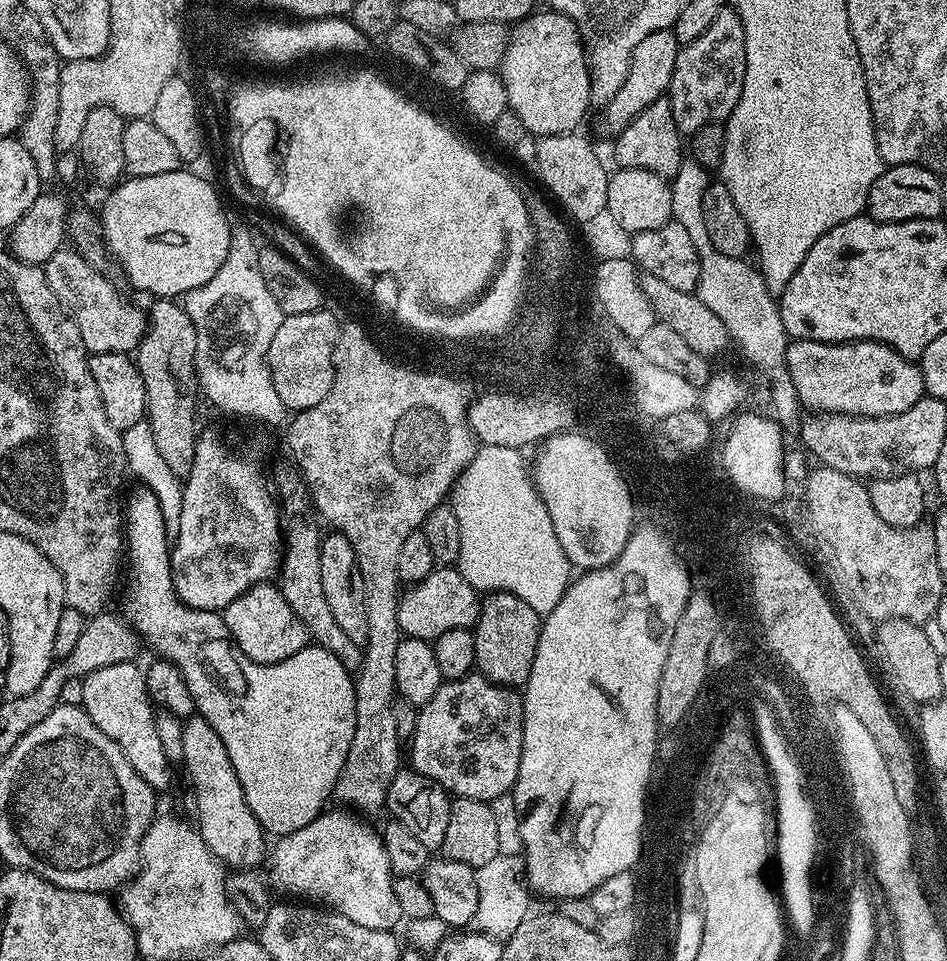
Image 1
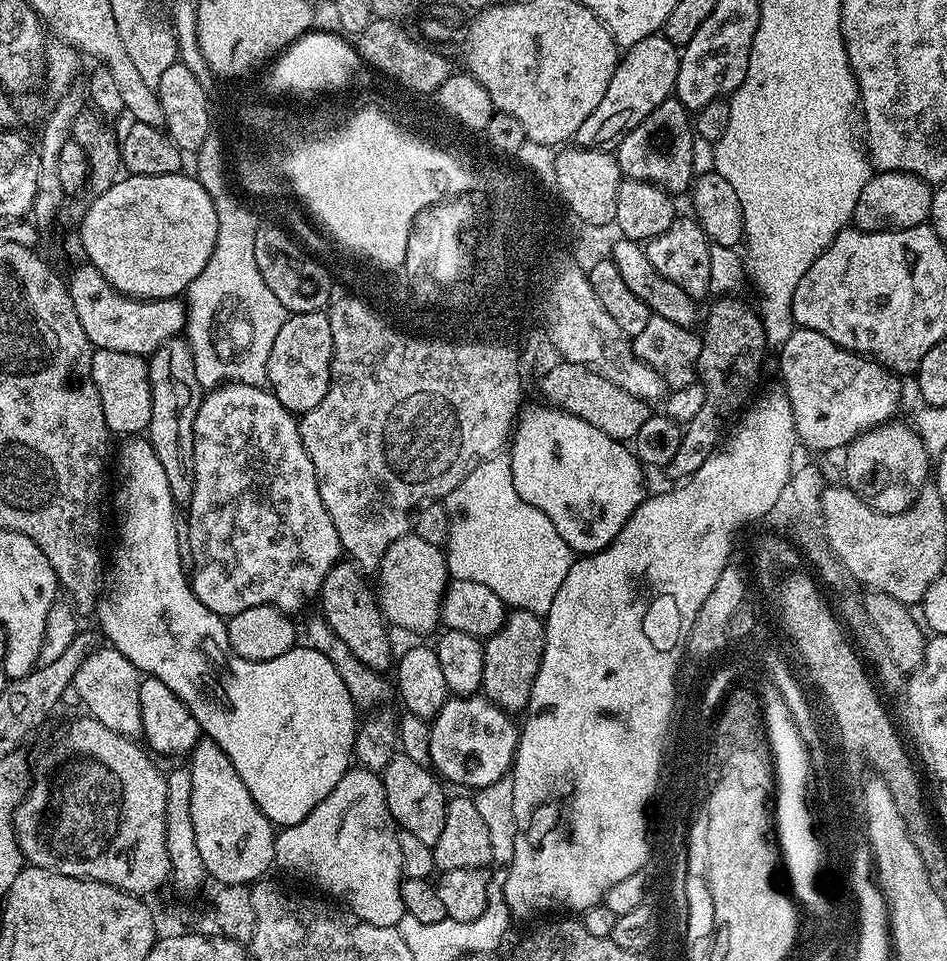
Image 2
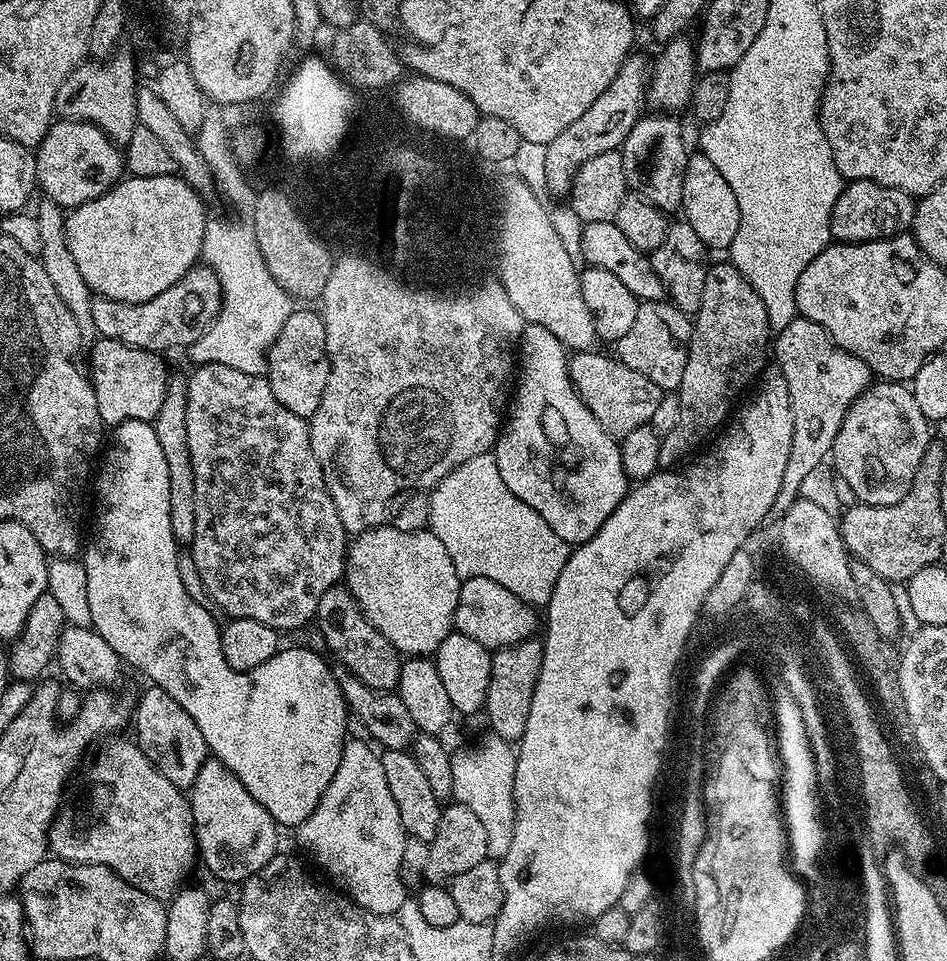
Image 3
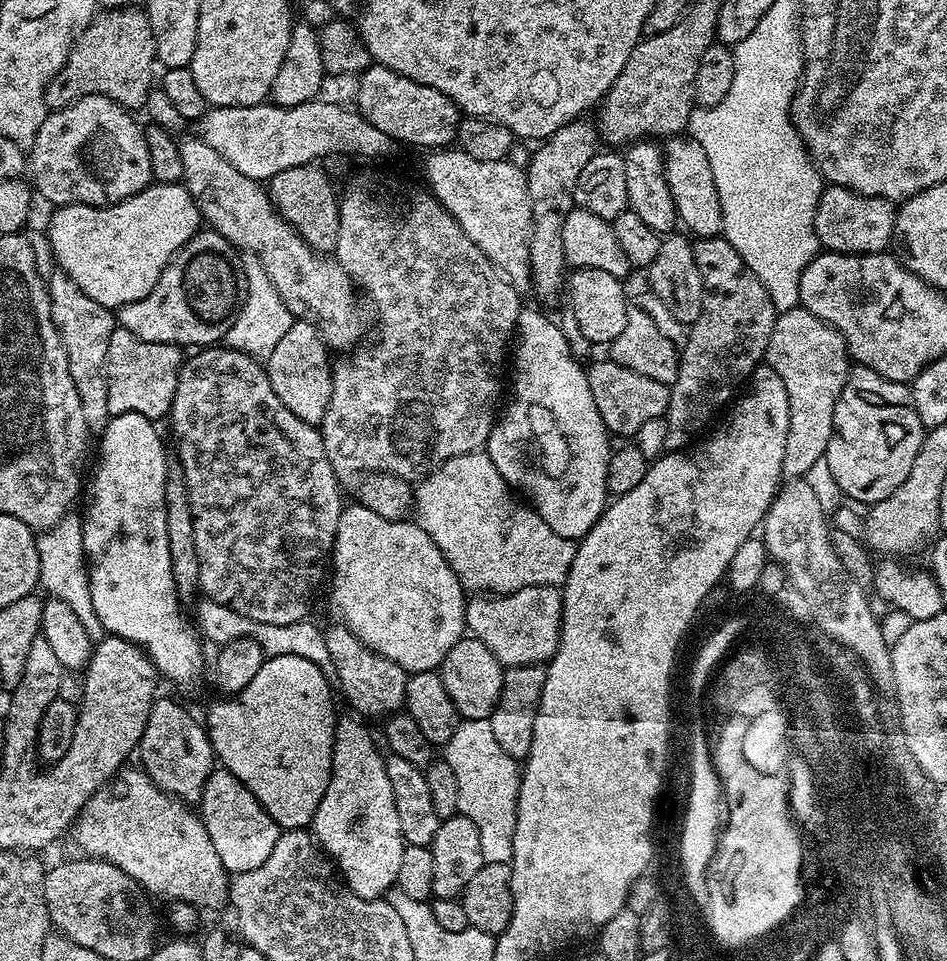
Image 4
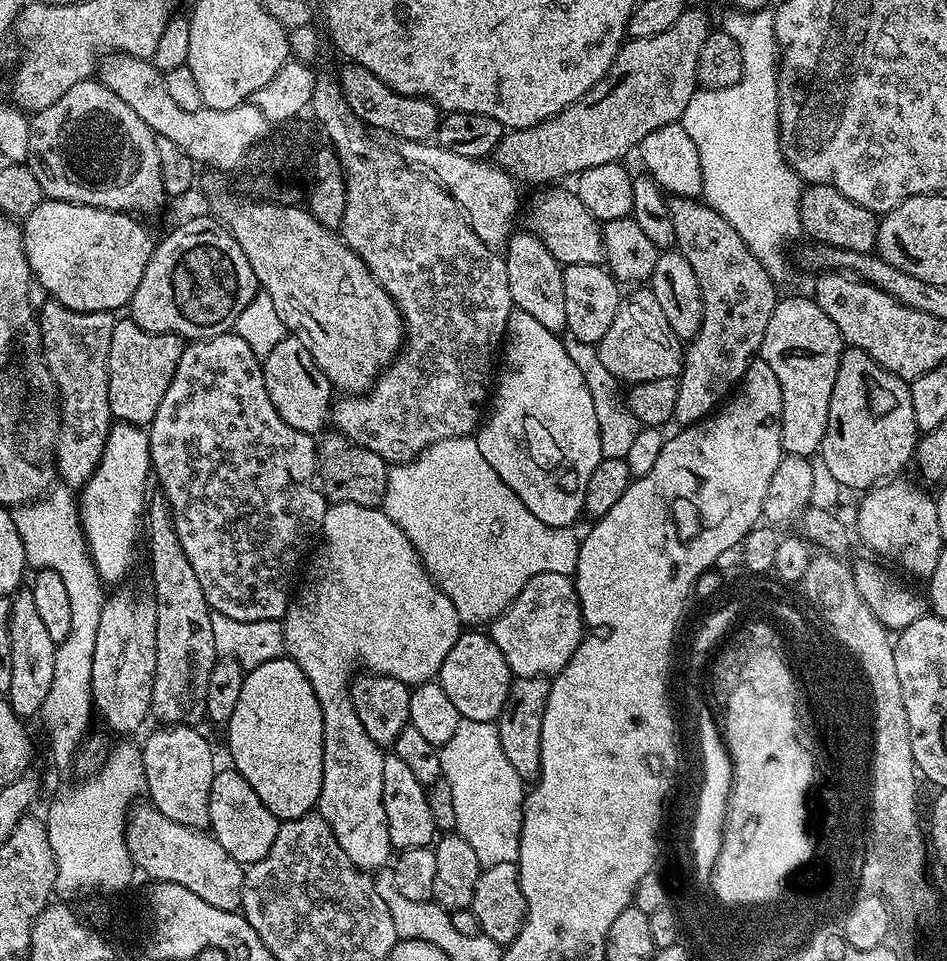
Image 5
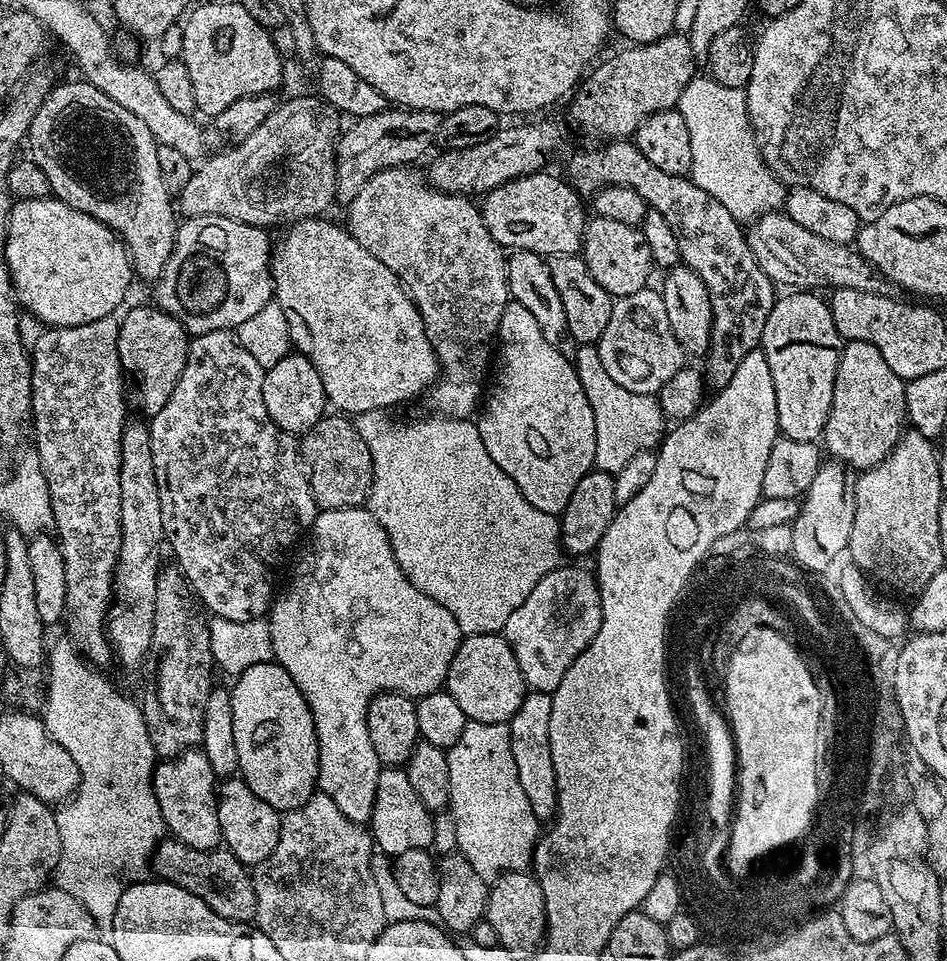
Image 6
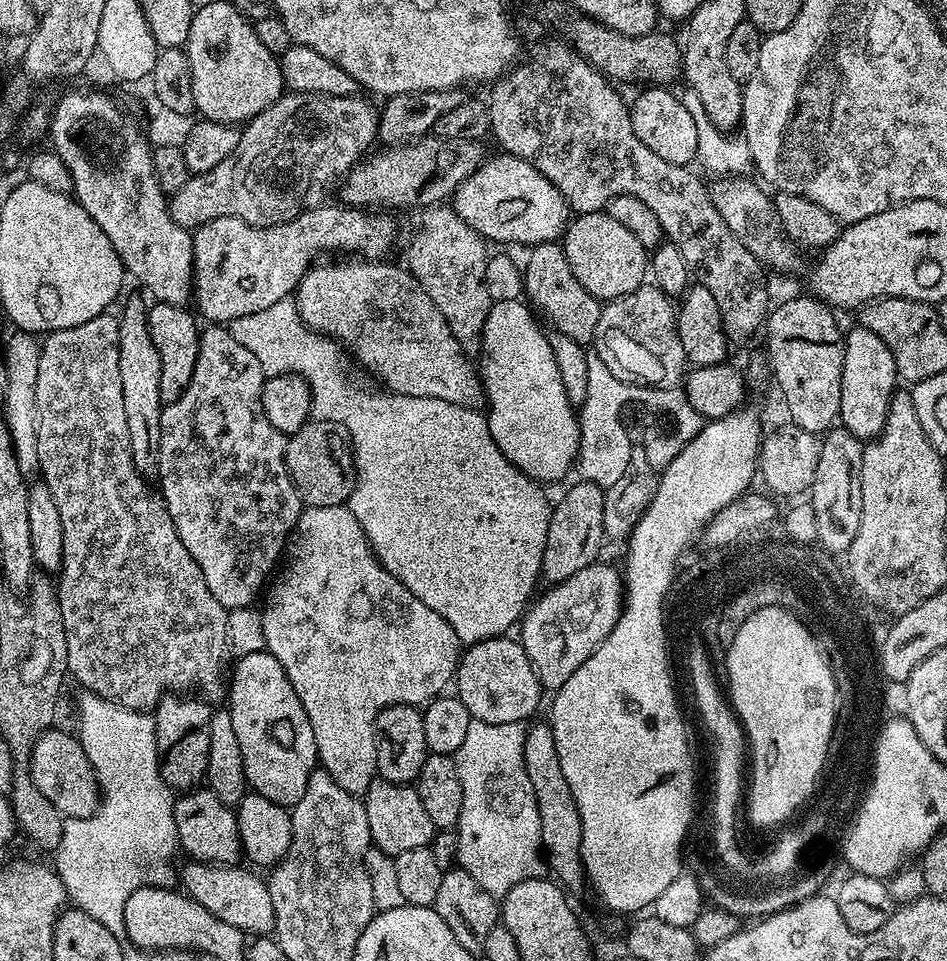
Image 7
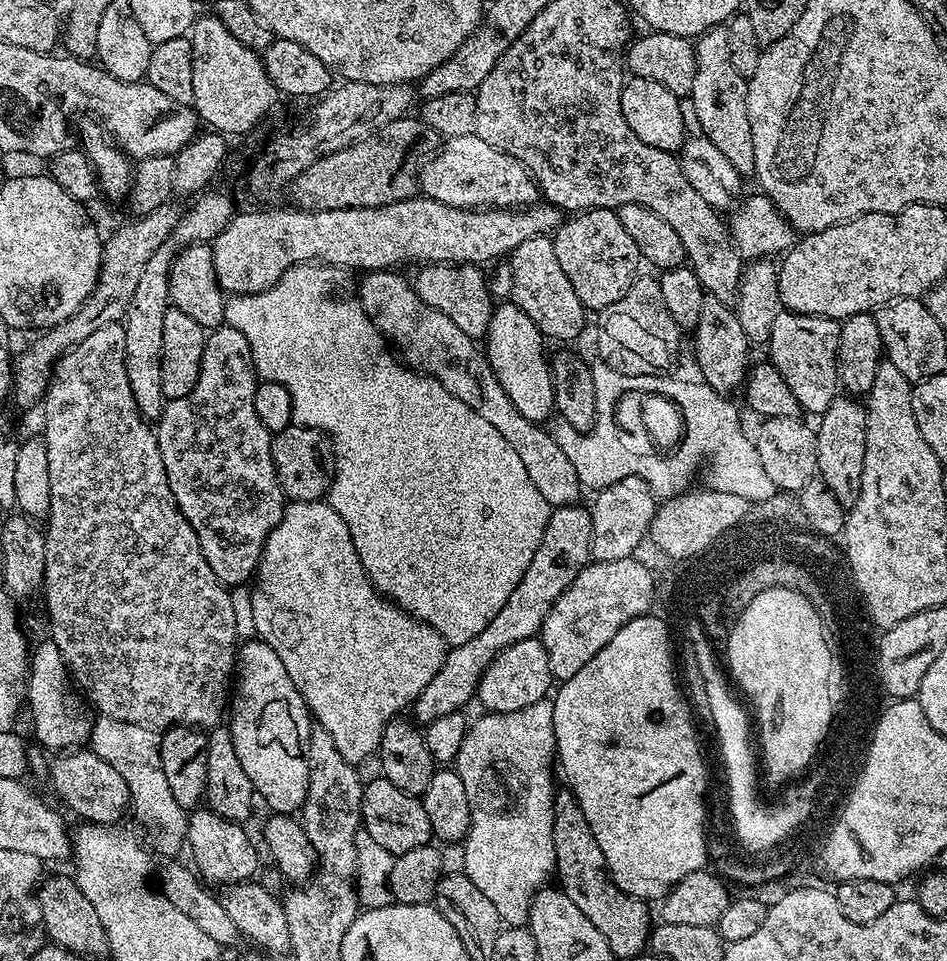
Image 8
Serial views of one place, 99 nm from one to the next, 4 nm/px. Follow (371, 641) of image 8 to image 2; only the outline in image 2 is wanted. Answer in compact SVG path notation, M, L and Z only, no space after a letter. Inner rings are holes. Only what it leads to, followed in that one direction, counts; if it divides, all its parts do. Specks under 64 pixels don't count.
M415 534L398 538L398 542L394 542L386 550L378 575L378 603L385 621L393 629L405 628L408 632L437 631L441 623L440 604L444 600L444 589L450 583L448 557L441 545L426 542ZM349 767L342 782L338 782L338 786L334 786L334 790L330 790L330 794L326 794L326 798L322 798L322 802L318 802L318 806L314 806L310 814L306 814L302 823L280 828L276 834L274 854L277 869L285 868L286 871L317 884L322 891L329 892L324 894L339 902L359 920L370 922L370 926L395 928L406 915L400 893L400 881L404 876L400 832L386 802L383 779L369 768Z

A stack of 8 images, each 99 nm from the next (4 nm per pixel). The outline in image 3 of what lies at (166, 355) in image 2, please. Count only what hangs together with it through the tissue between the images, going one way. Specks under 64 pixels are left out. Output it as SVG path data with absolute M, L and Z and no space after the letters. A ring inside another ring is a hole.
M169 375L166 398L162 398L162 410L158 410L154 427L162 455L166 457L166 470L170 470L170 530L174 530L177 545L191 545L196 521L196 495L194 494L194 462L190 462L190 442L186 439L186 394L188 381L182 375Z

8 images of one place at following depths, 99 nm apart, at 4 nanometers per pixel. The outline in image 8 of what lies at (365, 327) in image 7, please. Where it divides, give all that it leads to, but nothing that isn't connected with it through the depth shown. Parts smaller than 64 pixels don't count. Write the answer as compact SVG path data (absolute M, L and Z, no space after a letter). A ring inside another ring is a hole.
M396 270L369 272L360 284L359 302L376 329L394 345L401 357L408 356L406 364L409 369L434 377L443 388L450 390L450 394L454 394L454 398L458 398L458 402L466 402L474 414L486 418L486 422L490 422L490 426L506 438L514 454L518 454L522 466L526 466L530 482L534 482L538 494L546 498L549 506L562 508L577 503L582 493L580 479L562 446L554 442L551 431L544 429L543 432L539 423L518 414L514 402L510 402L506 390L502 390L502 382L498 382L481 345L479 348L473 337L462 334L462 330L458 330L458 326L454 326L442 310L426 306L426 302L418 298L415 287L409 281L407 284L398 273Z

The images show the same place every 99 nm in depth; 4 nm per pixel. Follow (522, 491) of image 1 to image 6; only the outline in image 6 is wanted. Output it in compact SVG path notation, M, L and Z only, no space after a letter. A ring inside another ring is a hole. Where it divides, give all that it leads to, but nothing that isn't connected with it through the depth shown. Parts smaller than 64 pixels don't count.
M381 410L379 412L361 412L355 417L354 423L358 434L362 434L372 459L372 485L368 491L366 507L370 514L374 514L374 518L378 518L378 526L382 526L382 530L386 530L386 534L390 538L390 546L394 550L394 558L398 562L398 566L402 566L408 581L422 594L434 598L434 602L438 602L438 606L446 606L446 610L450 610L450 614L454 614L464 636L477 636L491 632L500 634L503 633L506 626L506 618L510 618L510 614L514 614L514 610L518 610L518 606L522 606L522 602L526 602L526 598L530 598L530 590L534 590L534 586L538 586L538 582L542 582L542 578L546 578L546 574L550 574L550 570L561 567L560 521L557 517L530 506L530 502L526 502L526 498L522 498L522 490L518 490L518 486L502 471L498 462L494 462L490 458L490 454L486 454L486 446L482 444L482 434L471 419L459 416L431 415L424 416L421 420L391 420L388 417L391 415L387 411Z

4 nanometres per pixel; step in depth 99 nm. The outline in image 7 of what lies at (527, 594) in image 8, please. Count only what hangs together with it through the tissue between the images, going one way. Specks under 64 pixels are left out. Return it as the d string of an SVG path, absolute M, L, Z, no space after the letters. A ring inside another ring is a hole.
M589 480L575 482L564 492L560 501L555 501L550 526L546 530L546 550L542 554L540 575L549 585L560 584L570 574L586 570L586 566L597 563L600 547L606 544L604 535L604 489Z

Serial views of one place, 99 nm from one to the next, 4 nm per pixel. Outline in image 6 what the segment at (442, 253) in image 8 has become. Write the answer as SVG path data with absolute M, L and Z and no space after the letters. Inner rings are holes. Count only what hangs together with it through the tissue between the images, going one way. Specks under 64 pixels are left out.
M189 216L176 229L176 240L172 243L172 253L154 281L156 287L155 307L166 314L178 318L182 326L192 336L207 332L234 330L246 318L254 318L262 306L273 303L272 249L273 241L268 241L269 233L252 224L234 222L234 218L217 216Z

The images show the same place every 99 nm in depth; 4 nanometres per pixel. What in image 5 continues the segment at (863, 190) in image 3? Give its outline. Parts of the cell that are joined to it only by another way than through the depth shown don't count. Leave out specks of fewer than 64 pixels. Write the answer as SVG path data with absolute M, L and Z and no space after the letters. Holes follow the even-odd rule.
M808 184L800 196L800 231L817 245L870 252L876 247L879 229L877 213L866 210L866 206L858 206L858 202L850 202L850 198L834 190L834 186Z

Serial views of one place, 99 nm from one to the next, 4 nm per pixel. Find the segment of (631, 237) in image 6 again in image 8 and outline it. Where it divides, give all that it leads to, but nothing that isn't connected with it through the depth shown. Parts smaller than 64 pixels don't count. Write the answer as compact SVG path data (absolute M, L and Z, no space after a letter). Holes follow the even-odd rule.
M590 208L575 218L565 219L551 241L554 254L558 254L558 263L566 278L570 278L570 286L574 286L585 309L603 310L618 302L618 298L630 290L641 271L642 257L638 246L634 238L626 234L626 226L622 226L619 215L613 209Z

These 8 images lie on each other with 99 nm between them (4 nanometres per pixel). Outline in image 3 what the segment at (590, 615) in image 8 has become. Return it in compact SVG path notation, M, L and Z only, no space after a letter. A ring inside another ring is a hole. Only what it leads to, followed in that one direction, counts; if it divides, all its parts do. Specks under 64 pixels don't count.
M479 576L461 583L458 606L454 614L454 628L455 631L466 634L466 638L474 638L474 642L482 642L482 646L495 650L533 639L536 612L537 609L533 605L510 594L506 586L498 586L498 582L490 582L490 578Z

